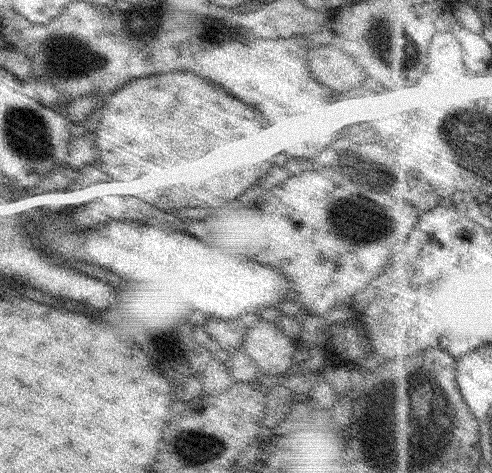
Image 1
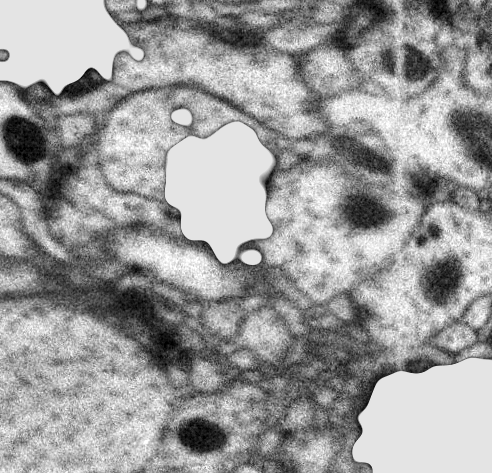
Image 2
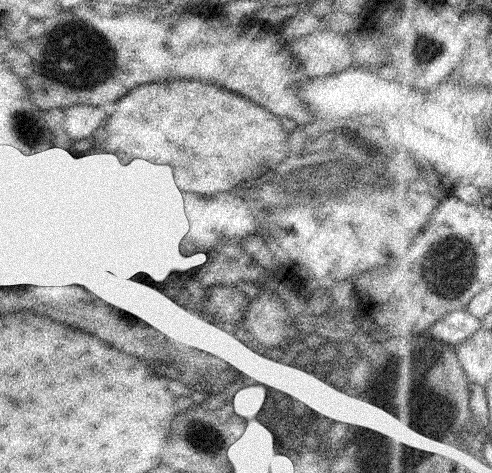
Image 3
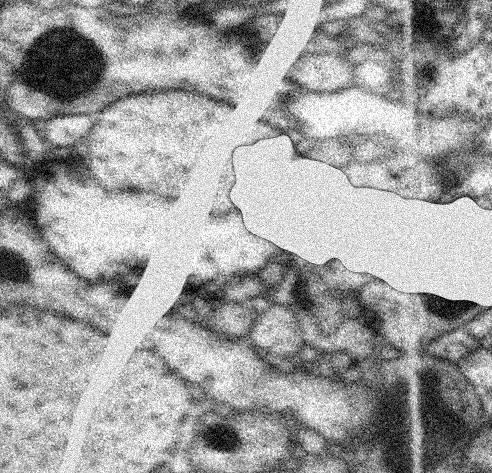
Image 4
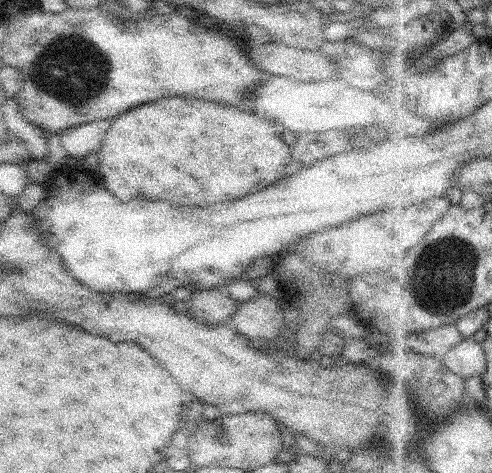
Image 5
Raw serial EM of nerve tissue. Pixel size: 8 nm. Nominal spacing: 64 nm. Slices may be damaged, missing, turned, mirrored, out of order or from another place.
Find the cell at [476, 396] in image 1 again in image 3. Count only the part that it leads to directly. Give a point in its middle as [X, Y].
[481, 354]

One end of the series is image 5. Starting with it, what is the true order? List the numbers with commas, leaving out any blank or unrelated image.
5, 4, 3, 2, 1

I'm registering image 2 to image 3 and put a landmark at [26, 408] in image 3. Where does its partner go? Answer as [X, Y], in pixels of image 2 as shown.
[37, 387]

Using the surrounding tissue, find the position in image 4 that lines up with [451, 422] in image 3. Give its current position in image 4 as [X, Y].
[466, 435]

